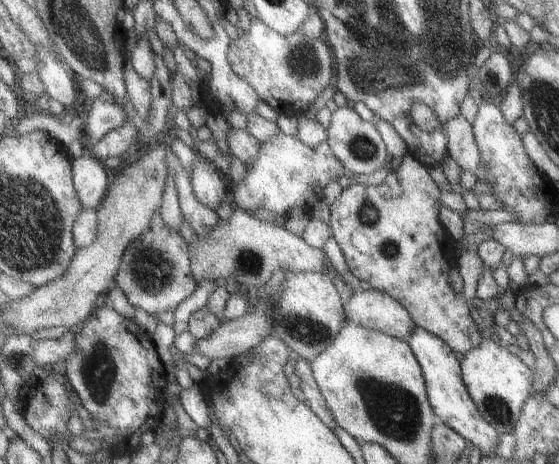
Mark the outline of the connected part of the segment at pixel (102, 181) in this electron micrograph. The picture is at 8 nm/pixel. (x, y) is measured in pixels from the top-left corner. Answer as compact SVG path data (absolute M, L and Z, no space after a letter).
M85 152L79 158L71 159L70 168L80 206L95 210L108 186L102 161Z

